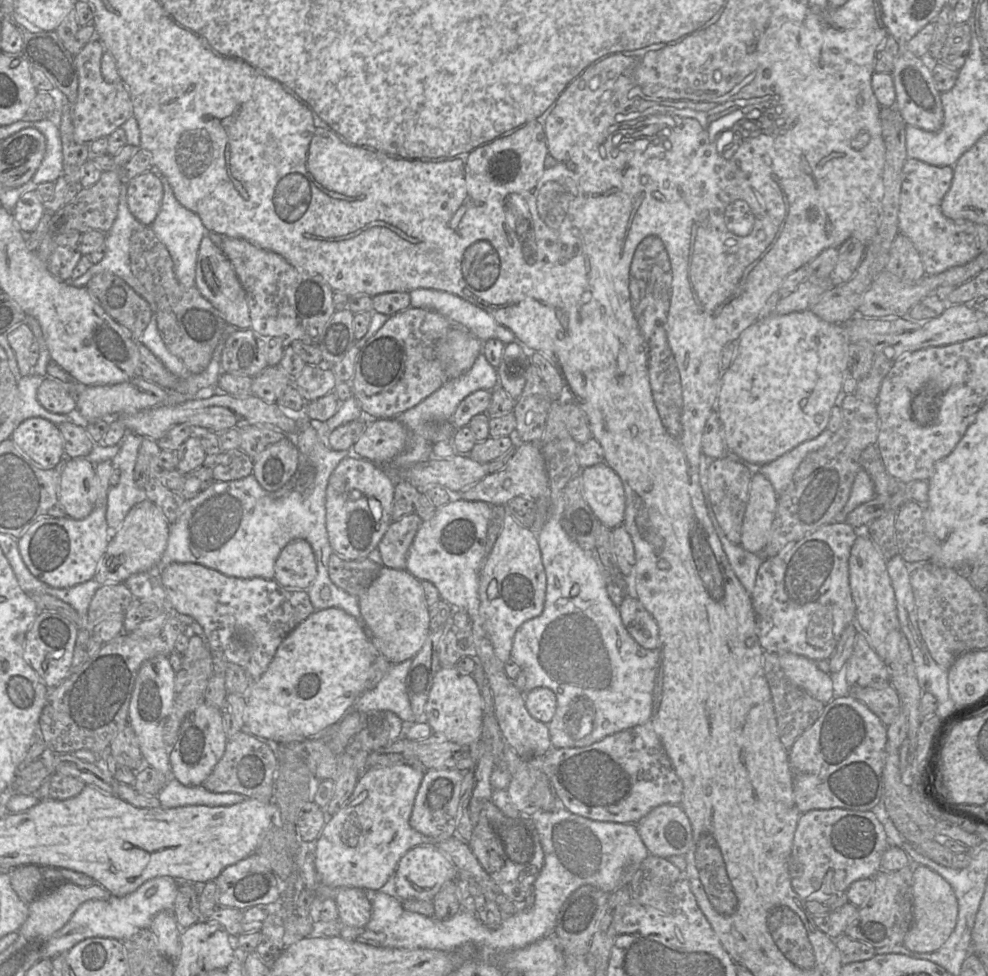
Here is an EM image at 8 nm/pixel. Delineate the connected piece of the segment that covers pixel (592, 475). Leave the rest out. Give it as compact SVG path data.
M603 462L583 468L579 476L582 496L599 522L609 529L622 525L625 492L615 471Z

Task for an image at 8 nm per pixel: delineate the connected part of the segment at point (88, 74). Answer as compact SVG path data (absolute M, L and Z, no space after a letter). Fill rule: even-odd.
M99 39L90 41L78 54L75 55L75 64L78 70L78 96L72 105L74 136L77 142L90 144L100 137L108 137L117 128L121 127L133 116L133 104L127 86L122 82L109 83L101 73L101 60L104 46Z

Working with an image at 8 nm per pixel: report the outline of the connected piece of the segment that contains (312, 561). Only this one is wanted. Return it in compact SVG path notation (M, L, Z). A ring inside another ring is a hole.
M296 539L288 543L275 563L274 579L291 590L306 590L317 575L316 557L310 543Z

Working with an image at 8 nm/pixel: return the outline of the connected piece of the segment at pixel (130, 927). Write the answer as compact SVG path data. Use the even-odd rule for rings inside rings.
M156 877L142 884L133 893L124 896L110 896L107 900L89 900L84 902L72 915L66 925L52 935L44 948L43 958L66 954L72 947L88 938L111 938L124 942L142 929L149 929L153 918L162 911L173 913L175 899L178 893L179 882L171 877Z

